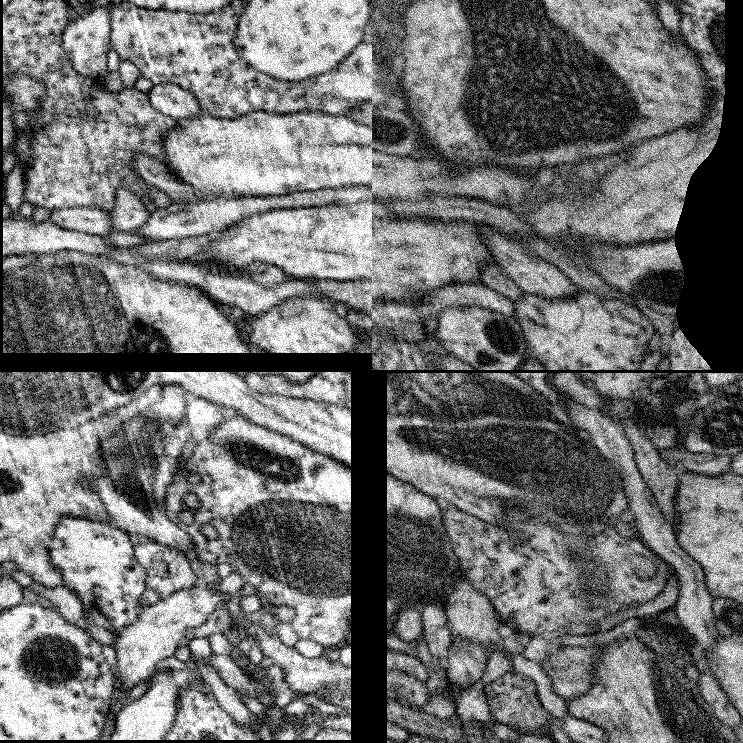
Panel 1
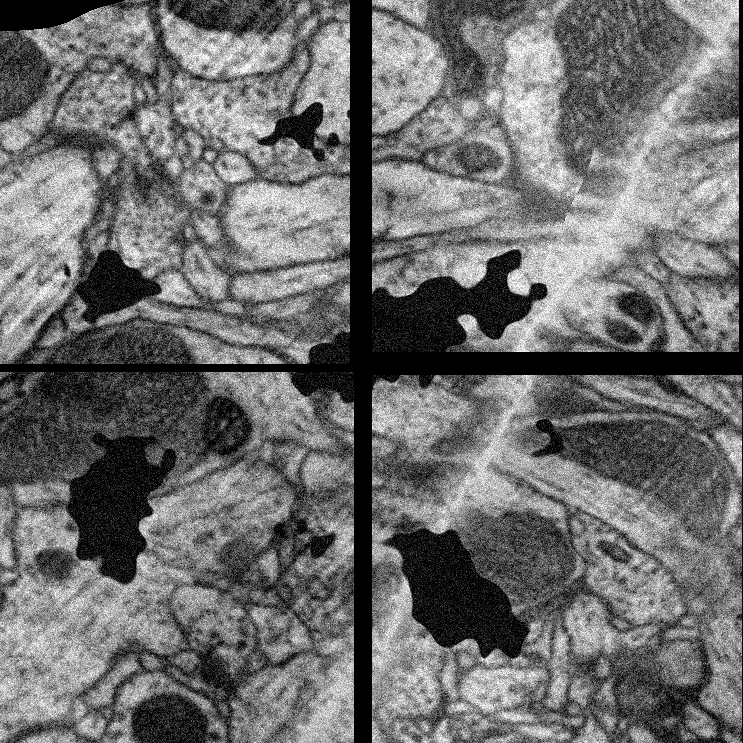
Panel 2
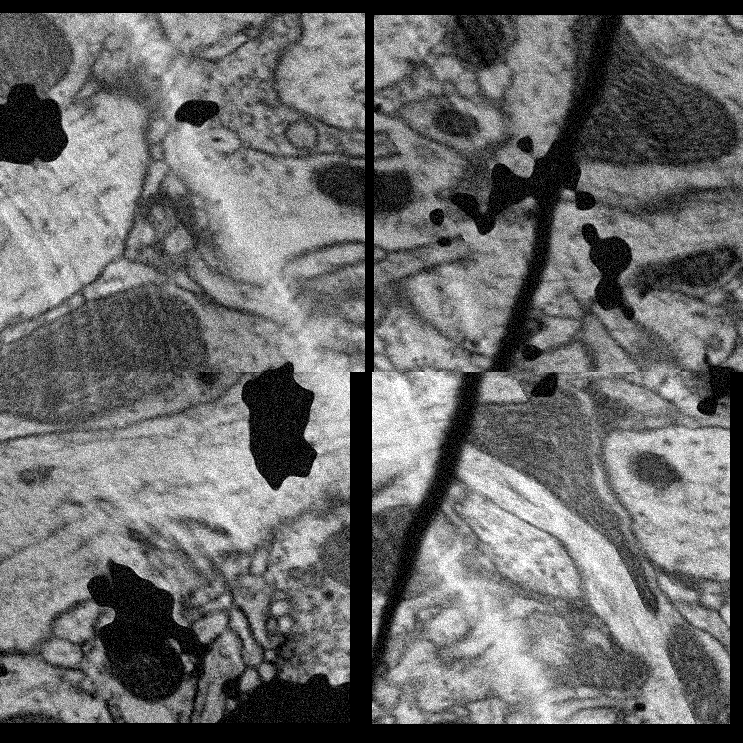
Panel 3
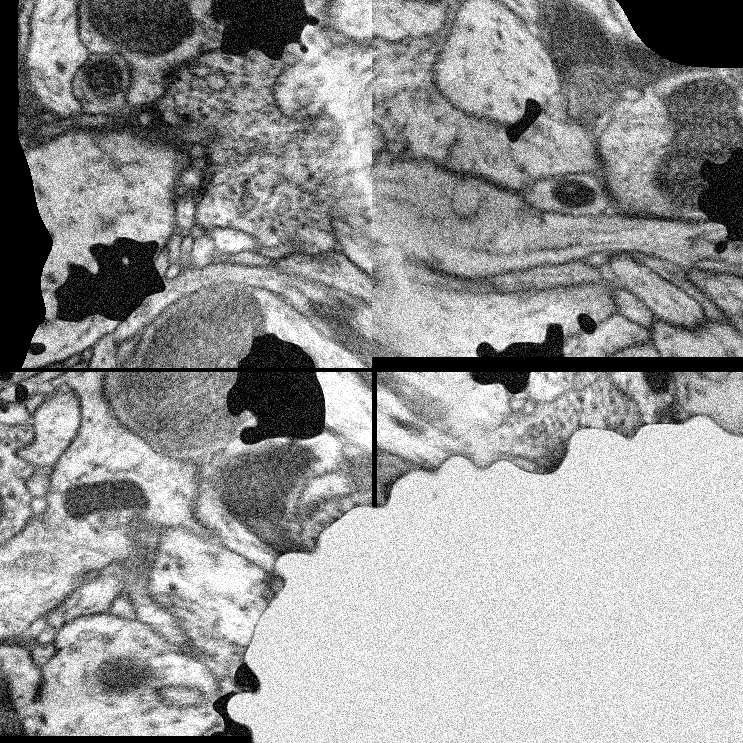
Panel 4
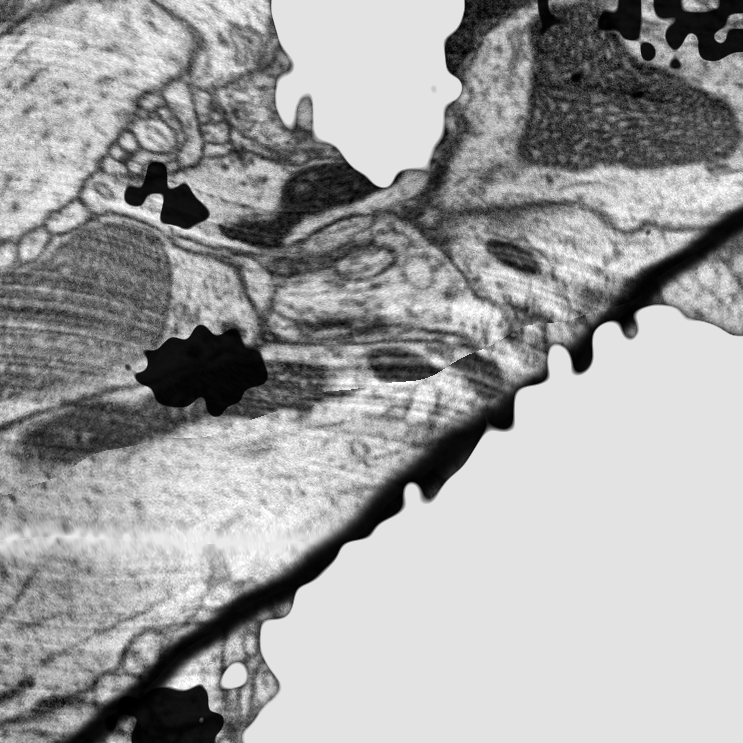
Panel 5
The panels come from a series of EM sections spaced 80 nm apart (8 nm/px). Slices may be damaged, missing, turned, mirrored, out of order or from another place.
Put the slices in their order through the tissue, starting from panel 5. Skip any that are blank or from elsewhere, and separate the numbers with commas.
5, 3, 2, 1, 4

